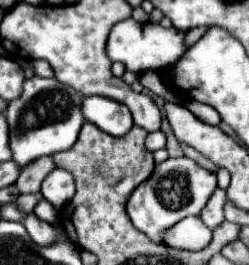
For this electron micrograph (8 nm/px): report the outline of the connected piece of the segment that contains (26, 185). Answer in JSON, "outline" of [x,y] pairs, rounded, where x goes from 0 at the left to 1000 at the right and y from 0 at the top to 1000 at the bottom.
{"outline":[[[165,592],[165,608],[133,608],[116,638],[100,638],[76,675],[68,706],[84,728],[149,728],[165,713],[173,675],[221,638],[221,615],[205,592]]]}

